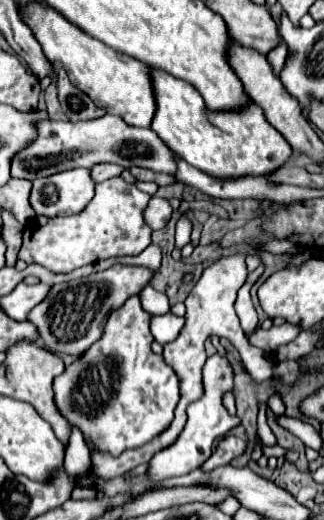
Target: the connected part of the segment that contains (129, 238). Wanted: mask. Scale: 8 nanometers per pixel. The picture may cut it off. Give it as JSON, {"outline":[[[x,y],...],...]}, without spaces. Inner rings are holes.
{"outline":[[[122,177],[96,185],[96,195],[88,207],[70,217],[34,217],[24,229],[24,241],[18,253],[26,265],[38,263],[56,273],[68,273],[98,259],[138,255],[152,243],[152,229],[144,221],[144,209],[150,195]]]}

